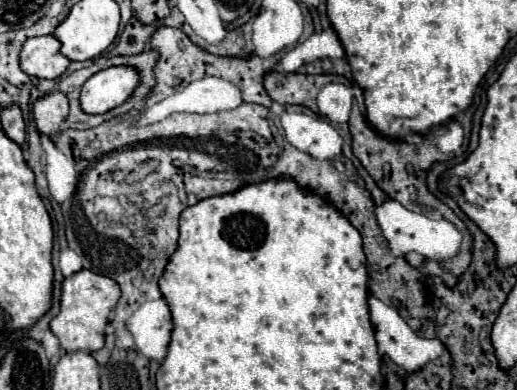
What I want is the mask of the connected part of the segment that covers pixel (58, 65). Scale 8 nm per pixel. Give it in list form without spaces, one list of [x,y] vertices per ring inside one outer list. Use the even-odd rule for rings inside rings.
[[[54,36],[28,38],[20,52],[20,66],[28,76],[58,78],[70,66],[70,60],[60,54],[60,42]]]

